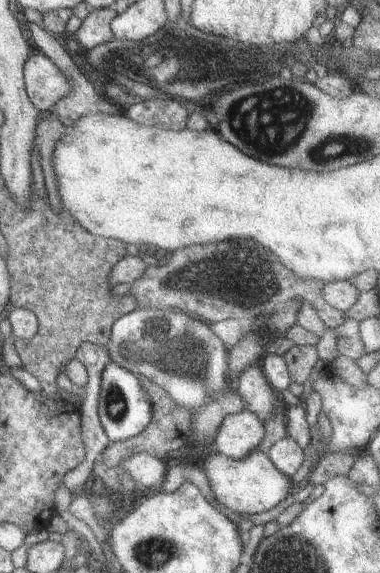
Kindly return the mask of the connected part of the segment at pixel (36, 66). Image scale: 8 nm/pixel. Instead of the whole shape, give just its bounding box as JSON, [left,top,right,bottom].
[23,53,71,112]

